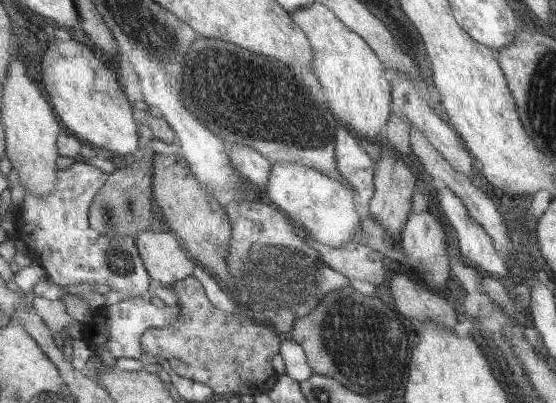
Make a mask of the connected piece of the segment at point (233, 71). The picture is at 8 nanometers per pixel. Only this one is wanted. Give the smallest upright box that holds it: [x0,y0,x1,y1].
[183,38,353,188]

